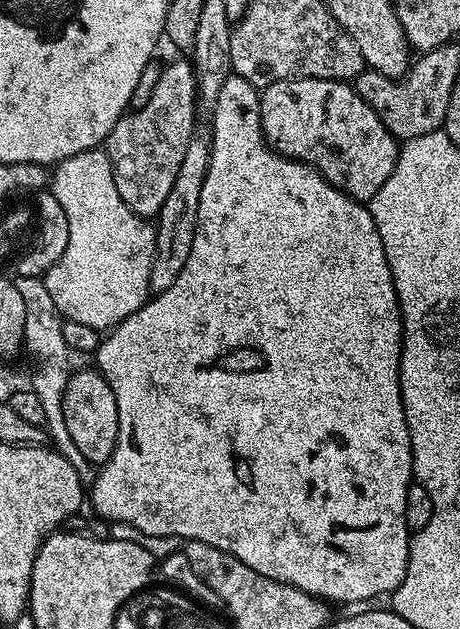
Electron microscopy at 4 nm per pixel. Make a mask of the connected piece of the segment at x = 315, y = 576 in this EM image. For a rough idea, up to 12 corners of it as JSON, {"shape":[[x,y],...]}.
{"shape":[[235,73],[181,276],[94,351],[108,523],[405,580],[370,209]]}

